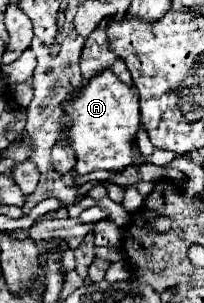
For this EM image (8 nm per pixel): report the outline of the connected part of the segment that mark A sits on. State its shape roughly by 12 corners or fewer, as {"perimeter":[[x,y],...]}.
{"perimeter":[[111,70],[61,104],[77,174],[133,164],[139,98]]}

